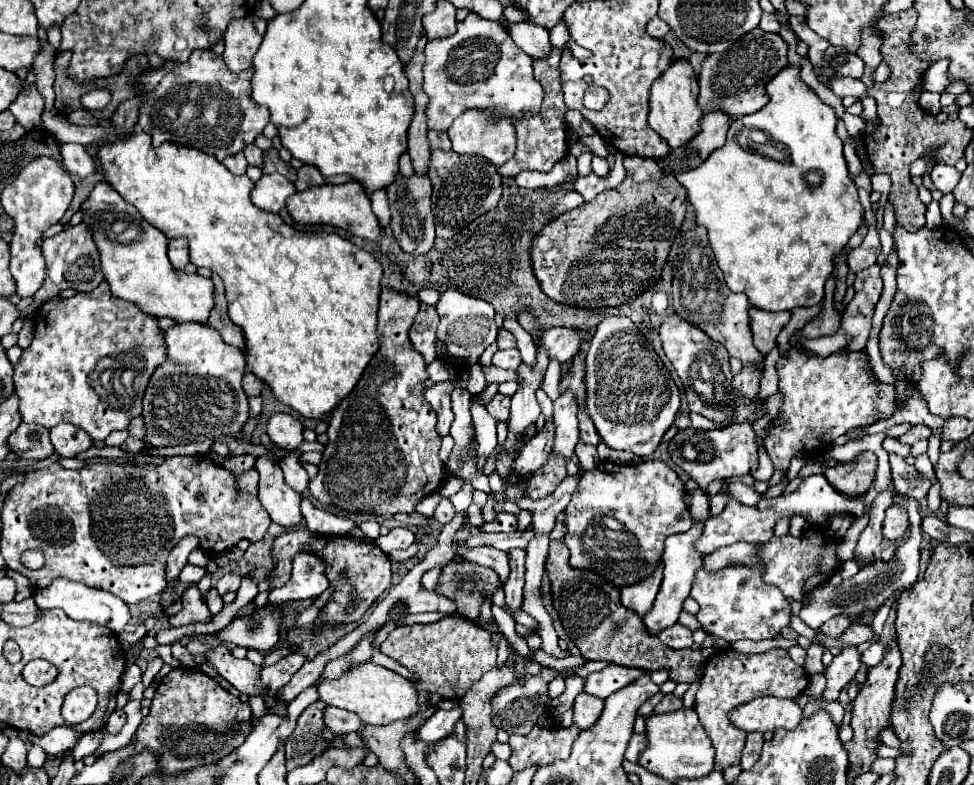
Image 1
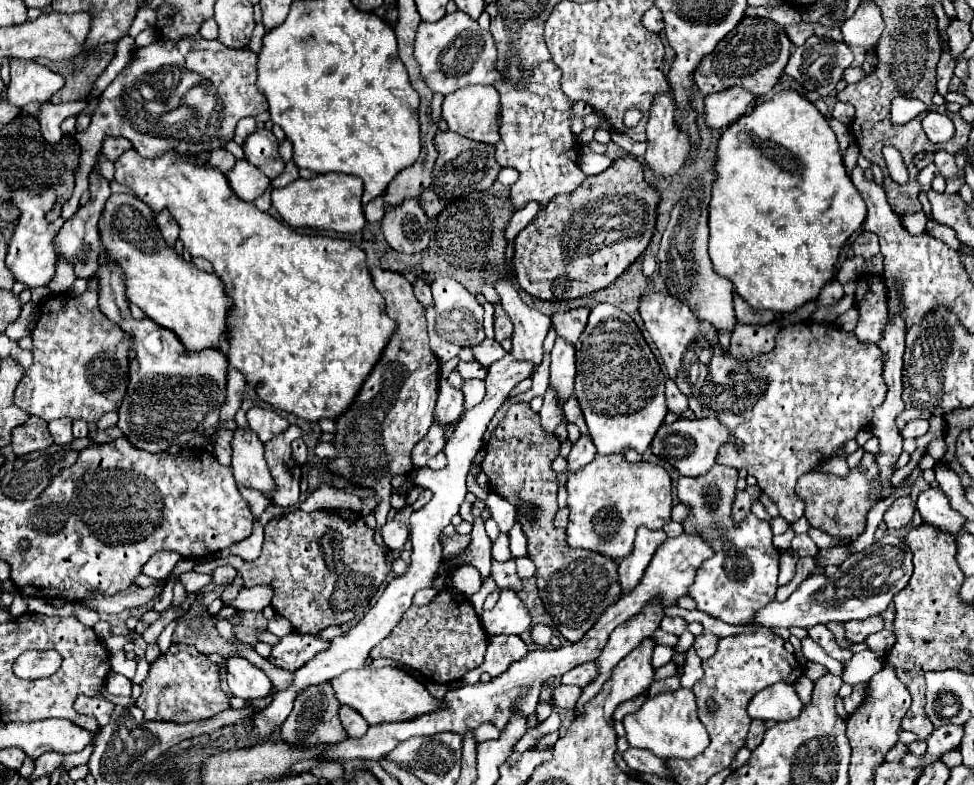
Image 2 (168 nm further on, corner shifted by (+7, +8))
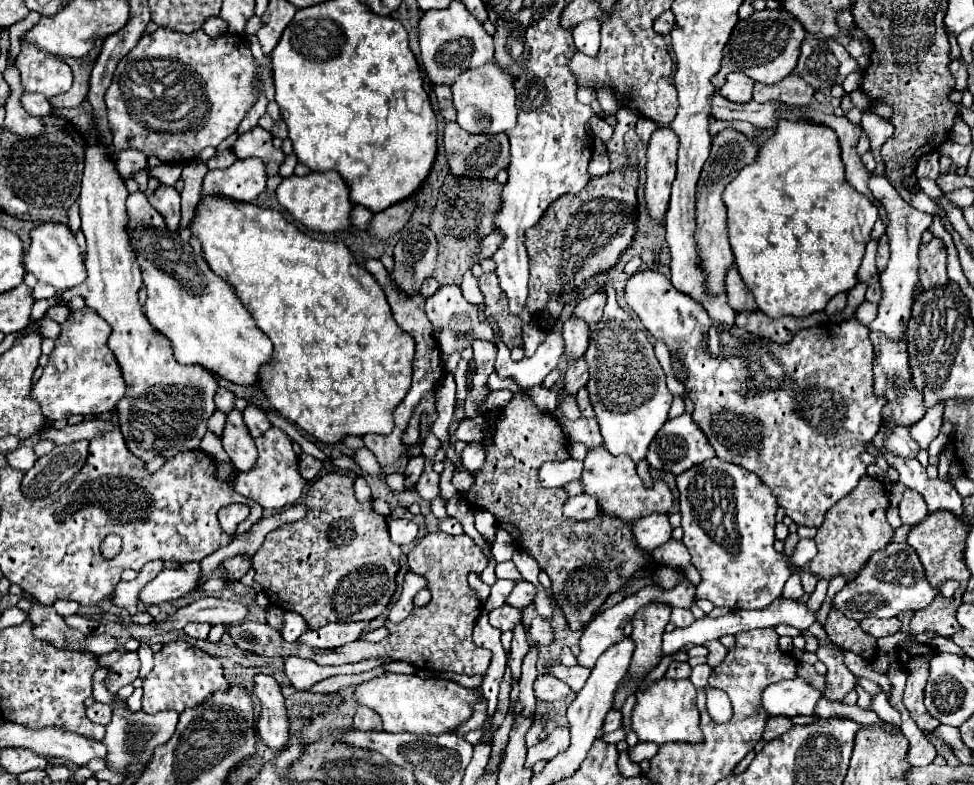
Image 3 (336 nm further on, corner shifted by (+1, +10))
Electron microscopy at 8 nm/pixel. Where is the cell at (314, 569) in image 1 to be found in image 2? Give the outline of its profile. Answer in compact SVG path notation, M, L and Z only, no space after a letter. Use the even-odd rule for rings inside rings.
M256 585L252 589L242 589L236 599L224 602L224 606L231 606L238 611L262 611L264 607L270 605L274 595L272 585Z

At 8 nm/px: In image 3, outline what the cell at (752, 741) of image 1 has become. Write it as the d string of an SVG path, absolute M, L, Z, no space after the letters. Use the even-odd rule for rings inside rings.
M770 717L764 729L764 741L772 741L786 733L792 727L792 721L788 717Z

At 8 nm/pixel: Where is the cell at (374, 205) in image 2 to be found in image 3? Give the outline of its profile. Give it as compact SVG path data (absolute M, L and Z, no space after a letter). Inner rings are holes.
M356 205L356 207L352 209L352 213L350 213L350 223L352 223L356 229L366 229L370 215L372 215L372 211L362 209L360 205Z

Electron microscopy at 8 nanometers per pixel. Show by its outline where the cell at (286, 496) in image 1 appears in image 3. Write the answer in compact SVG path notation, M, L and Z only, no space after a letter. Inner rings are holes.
M232 409L226 417L226 427L222 433L222 447L238 471L248 471L256 463L256 445L240 421L240 411Z

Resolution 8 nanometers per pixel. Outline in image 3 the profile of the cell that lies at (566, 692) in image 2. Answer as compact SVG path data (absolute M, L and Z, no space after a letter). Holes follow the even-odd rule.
M548 673L538 675L534 681L534 697L538 701L546 701L546 703L560 701L560 699L566 699L568 693L570 693L568 685L564 685L560 679L556 679Z

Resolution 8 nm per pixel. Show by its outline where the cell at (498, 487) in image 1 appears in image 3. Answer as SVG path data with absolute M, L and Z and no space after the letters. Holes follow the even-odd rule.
M580 417L576 421L568 421L568 423L564 423L564 431L570 441L584 443L586 447L596 447L602 443L602 435L600 435L596 419Z

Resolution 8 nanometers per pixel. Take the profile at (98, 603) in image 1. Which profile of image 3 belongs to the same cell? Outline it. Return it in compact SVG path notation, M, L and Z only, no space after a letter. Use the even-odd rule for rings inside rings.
M184 563L180 569L162 569L160 575L142 589L140 601L144 605L176 601L198 587L200 573L200 563Z

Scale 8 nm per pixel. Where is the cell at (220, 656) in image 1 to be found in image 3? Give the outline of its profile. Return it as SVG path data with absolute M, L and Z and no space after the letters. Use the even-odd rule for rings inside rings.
M256 675L254 695L262 705L258 719L258 733L262 743L270 749L284 749L290 739L290 723L280 685L270 675Z

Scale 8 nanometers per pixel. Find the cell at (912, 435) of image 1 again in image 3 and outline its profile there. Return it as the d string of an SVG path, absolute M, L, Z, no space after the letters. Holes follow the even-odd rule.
M944 401L928 407L924 419L916 425L912 425L910 435L920 445L920 449L928 451L928 445L938 437L938 431L942 427L942 413L944 413Z

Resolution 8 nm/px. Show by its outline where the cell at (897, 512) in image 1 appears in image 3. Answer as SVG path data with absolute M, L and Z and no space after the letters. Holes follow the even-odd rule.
M906 489L904 491L904 497L898 505L900 509L900 517L902 517L902 523L904 525L918 525L926 515L928 515L928 509L926 509L926 501L920 497L920 493L912 491L912 489Z

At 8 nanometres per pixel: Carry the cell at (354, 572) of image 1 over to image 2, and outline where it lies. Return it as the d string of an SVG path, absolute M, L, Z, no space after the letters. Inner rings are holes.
M332 509L314 513L290 511L280 519L272 519L264 527L264 543L258 559L244 561L240 557L224 557L196 565L196 571L212 573L214 567L226 563L232 565L242 575L246 587L270 583L274 587L274 599L272 599L274 611L286 617L292 623L294 631L312 635L329 626L341 626L344 623L344 611L366 611L370 599L374 597L374 593L378 591L378 587L382 585L382 581L390 571L384 551L374 543L374 529L366 527L362 515L354 511L332 511Z

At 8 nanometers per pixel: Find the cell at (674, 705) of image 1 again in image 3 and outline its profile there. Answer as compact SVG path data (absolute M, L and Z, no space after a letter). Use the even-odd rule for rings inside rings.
M672 661L668 671L666 671L666 677L668 679L688 679L690 677L690 671L692 667L688 663L680 663L680 661Z

